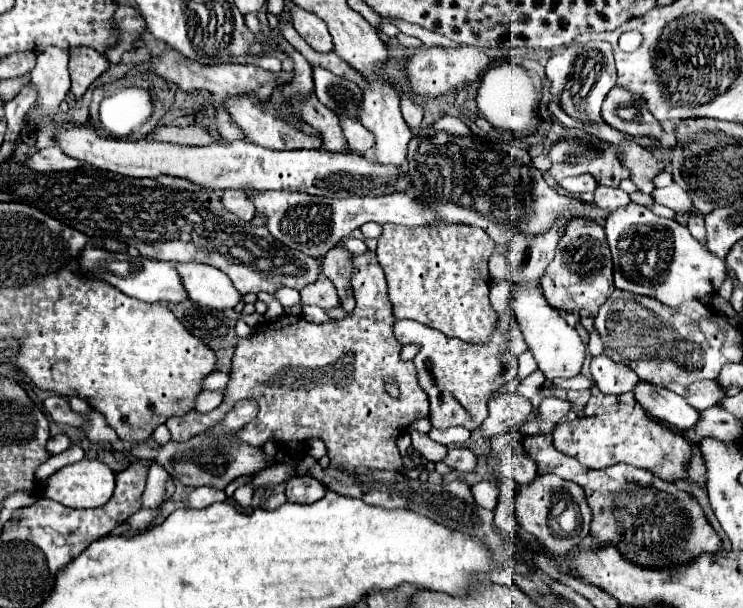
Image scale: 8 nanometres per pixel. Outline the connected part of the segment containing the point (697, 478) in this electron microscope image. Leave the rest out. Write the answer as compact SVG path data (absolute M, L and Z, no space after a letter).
M696 446L692 448L690 472L692 472L692 480L694 480L694 482L698 482L698 484L704 484L704 462L702 462L700 454L696 454Z

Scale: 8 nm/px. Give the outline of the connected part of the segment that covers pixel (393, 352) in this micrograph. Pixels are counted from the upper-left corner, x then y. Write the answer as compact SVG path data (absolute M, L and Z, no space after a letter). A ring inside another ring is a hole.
M372 252L356 254L356 272L352 276L352 288L356 296L354 312L336 322L312 324L302 316L282 316L262 328L256 328L250 338L240 338L234 348L230 382L224 388L224 402L208 414L196 414L194 410L182 416L168 418L166 426L172 434L172 440L186 442L198 434L204 434L208 428L220 424L224 416L234 408L238 400L252 398L258 402L258 416L236 432L240 442L250 444L252 448L262 448L266 442L274 442L288 450L290 456L300 456L304 442L320 438L328 448L328 458L332 466L366 466L370 470L390 470L406 474L406 466L396 448L396 438L404 434L406 426L412 420L428 416L428 396L418 386L418 372L412 362L400 360L402 346L392 334L392 304L386 294L386 278L380 270L376 256ZM386 380L394 380L400 388L400 398L392 398L386 392Z

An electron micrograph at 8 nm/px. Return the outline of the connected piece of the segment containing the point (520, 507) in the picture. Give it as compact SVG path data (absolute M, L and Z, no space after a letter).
M538 474L528 486L518 486L518 492L516 492L516 498L514 498L516 518L518 518L518 524L520 524L522 532L534 536L538 542L544 542L544 546L548 546L548 548L550 548L552 552L556 552L556 554L564 554L564 552L572 550L574 546L578 546L578 544L582 542L582 538L586 536L588 522L590 522L590 518L592 518L592 512L590 512L590 508L586 506L586 516L578 516L578 518L580 518L578 526L582 526L582 528L578 528L578 534L568 536L568 538L560 538L560 536L554 536L554 534L550 532L548 514L550 514L550 508L558 502L564 486L566 486L566 482L555 474Z

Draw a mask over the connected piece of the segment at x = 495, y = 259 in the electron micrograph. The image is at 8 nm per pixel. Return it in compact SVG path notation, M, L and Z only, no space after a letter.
M494 252L490 258L490 278L494 282L508 280L508 268L506 268L506 258L500 256L500 252Z

